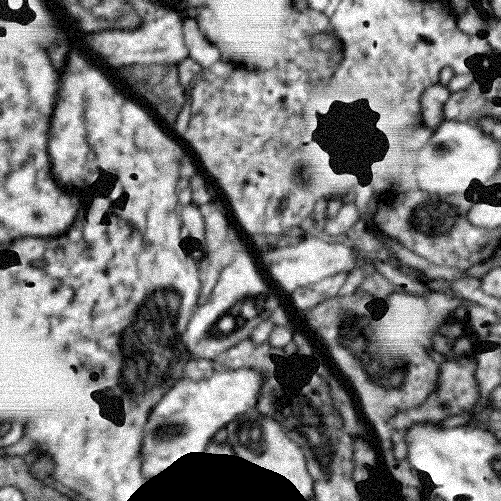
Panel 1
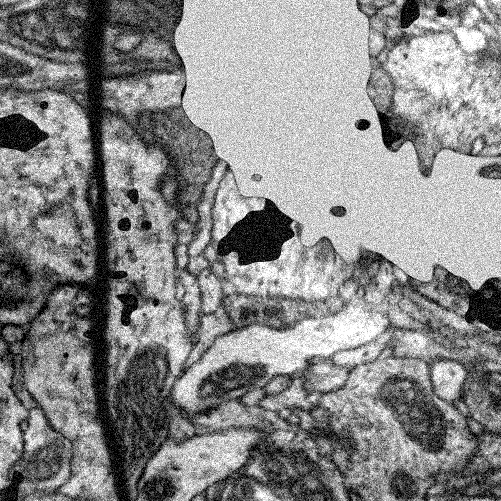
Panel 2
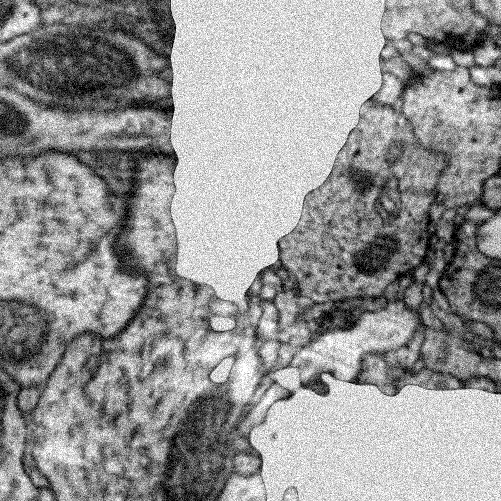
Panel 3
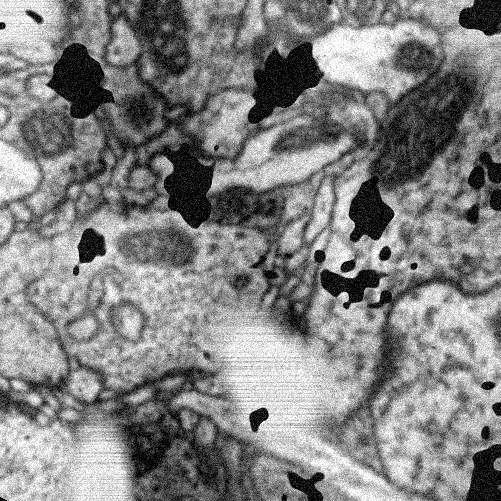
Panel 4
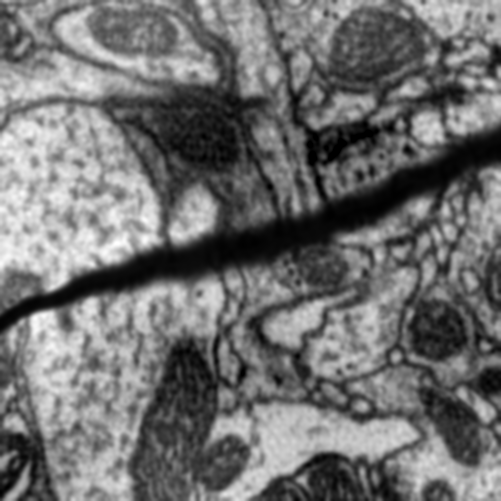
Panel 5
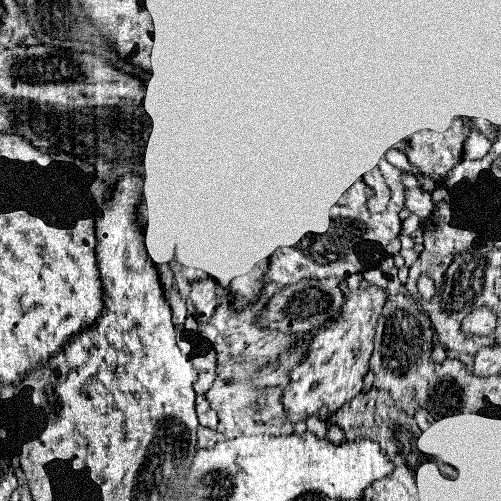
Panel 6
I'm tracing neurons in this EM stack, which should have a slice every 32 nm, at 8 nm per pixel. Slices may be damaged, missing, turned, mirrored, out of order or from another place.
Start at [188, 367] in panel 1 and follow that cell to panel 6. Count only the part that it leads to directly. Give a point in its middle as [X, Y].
[207, 437]

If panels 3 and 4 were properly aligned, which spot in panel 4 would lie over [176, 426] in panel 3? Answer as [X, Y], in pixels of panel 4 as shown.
[414, 182]

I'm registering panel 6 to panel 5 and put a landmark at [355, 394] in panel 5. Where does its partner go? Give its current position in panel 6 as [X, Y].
[332, 425]

